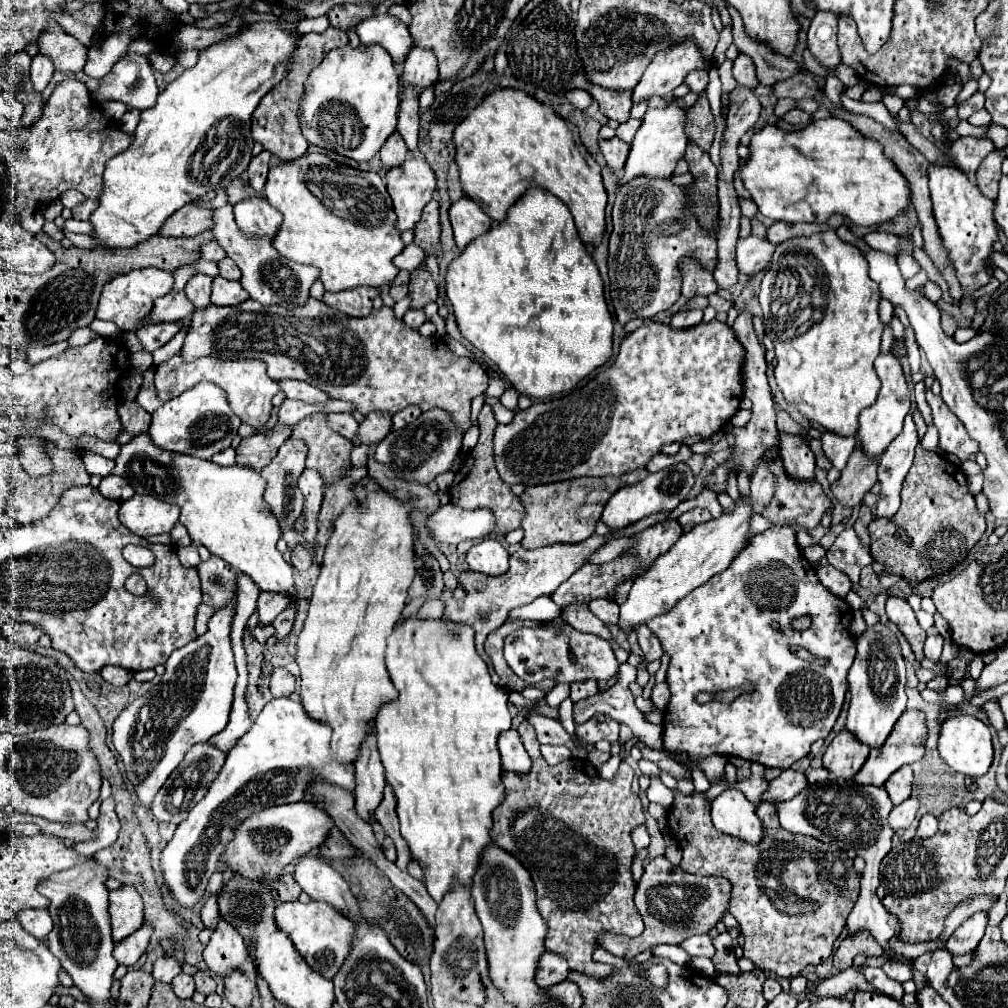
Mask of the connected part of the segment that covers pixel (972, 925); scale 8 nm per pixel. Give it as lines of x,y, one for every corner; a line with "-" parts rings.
977,911
975,915
971,915
961,927
957,927
957,931
947,939
947,951
955,953
955,955
965,955
965,953
973,953
975,947
979,945
979,939
985,933
985,925
987,925
989,913
987,911

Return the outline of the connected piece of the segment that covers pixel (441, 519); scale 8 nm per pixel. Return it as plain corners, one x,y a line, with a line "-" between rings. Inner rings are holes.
453,503
441,505
425,521
425,527
437,543
461,543
491,535
495,517
489,509
465,511

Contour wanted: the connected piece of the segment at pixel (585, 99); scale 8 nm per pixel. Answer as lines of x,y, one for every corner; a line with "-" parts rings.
571,89
565,93
565,97
577,107
577,109
587,109
591,105
591,95
583,89

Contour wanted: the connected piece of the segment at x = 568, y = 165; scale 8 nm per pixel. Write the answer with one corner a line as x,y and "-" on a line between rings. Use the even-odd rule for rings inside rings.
515,89
497,91
497,93
489,95
487,99
483,99
483,103
477,105
467,115
467,119
463,123
459,123
459,127
455,129
453,141
455,141
455,147
457,147
455,161
457,161
459,171
461,171
461,185
463,185
465,193
471,197
471,199
461,197
449,209
451,225
453,225
453,231
455,231
455,243
457,243
459,249
467,247
469,241
477,239
479,235
485,235
491,229
491,219
495,219
497,223
503,221
507,217
509,207
531,185
539,185
539,187
547,189
549,193
559,197
569,207
571,215
575,219
579,237
585,245
597,247
601,243
605,227
607,227
607,223
605,223
607,191
605,191
605,185
603,185
603,179
601,179
601,167
595,163
595,159
583,147
575,125
561,119
551,107
541,105
531,95
527,95
525,91
515,91
-
473,199
479,199
479,203
483,203
485,207
481,209

